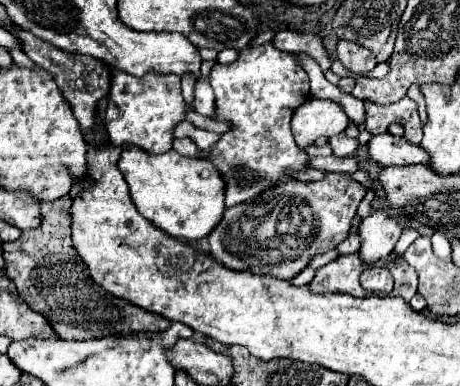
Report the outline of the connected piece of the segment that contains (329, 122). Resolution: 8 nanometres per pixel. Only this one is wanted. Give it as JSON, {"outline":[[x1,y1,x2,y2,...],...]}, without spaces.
{"outline":[[309,98,295,110,290,124,295,144,299,150,305,150,319,136,331,138,341,134,347,128,347,122,349,118,335,102]]}

